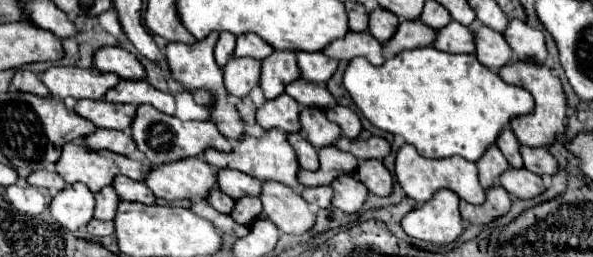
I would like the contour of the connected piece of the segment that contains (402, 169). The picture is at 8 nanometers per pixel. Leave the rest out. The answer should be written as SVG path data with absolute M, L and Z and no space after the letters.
M403 145L397 153L395 173L397 173L397 181L403 187L403 191L407 193L407 197L415 199L417 205L423 205L425 201L429 201L439 189L451 189L453 193L457 193L463 201L467 201L471 205L483 205L485 203L485 191L479 185L477 167L475 167L475 163L467 163L465 159L459 159L459 157L425 159L417 153L415 147Z

